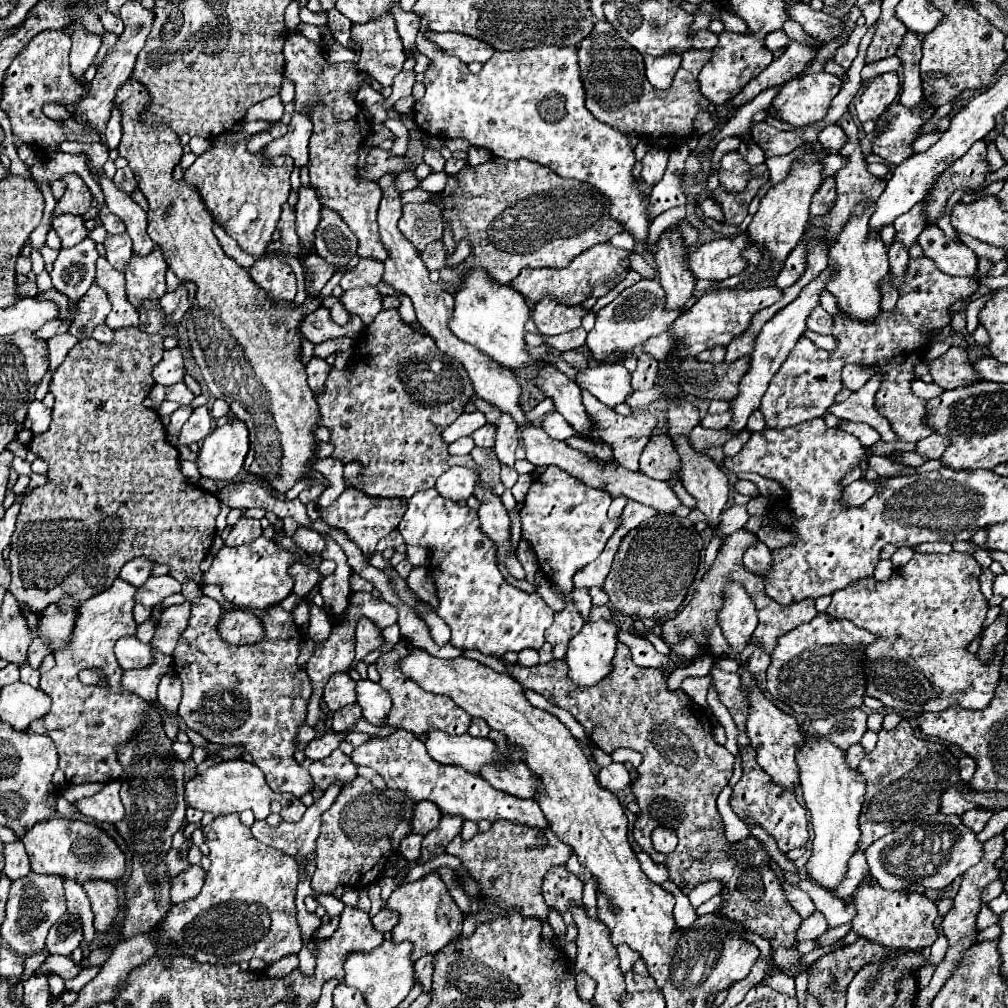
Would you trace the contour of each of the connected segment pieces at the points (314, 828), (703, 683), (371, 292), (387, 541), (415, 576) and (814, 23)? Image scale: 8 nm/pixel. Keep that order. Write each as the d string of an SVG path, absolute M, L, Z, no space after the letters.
M336 781L334 785L330 785L324 791L324 795L316 799L314 805L308 807L304 817L296 823L282 821L278 827L272 827L266 821L254 821L252 835L264 845L276 847L284 851L286 855L306 857L306 871L308 875L312 875L314 873L314 841L320 835L320 823L322 823L320 817L336 801L342 787L344 787L342 781Z
M709 675L703 677L689 676L682 682L682 689L685 693L701 708L710 708L707 703L708 687L711 683L711 677Z
M354 287L352 291L344 291L340 297L342 305L352 311L352 315L362 317L366 325L382 311L382 299L384 297L378 287Z
M392 531L390 535L386 535L378 545L376 545L376 551L374 553L382 553L384 549L388 549L388 547L396 547L396 545L402 545L404 541L402 541L402 535L398 533L398 531Z
M414 567L406 579L410 589L420 597L420 601L426 601L434 611L438 609L438 597L436 597L436 587L432 581L432 575L428 573L426 567Z
M796 3L796 5L788 5L786 7L788 17L798 21L804 31L816 39L820 39L822 43L830 43L838 37L842 37L846 23L842 23L838 17L834 15L826 15L824 11L814 11L810 5L806 3Z

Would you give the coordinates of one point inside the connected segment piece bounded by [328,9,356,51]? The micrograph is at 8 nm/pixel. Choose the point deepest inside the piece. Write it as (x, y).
(340, 28)

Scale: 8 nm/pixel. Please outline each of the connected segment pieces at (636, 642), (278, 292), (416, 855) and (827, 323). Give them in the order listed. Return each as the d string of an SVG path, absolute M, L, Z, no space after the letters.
M619 630L618 641L628 645L633 662L640 667L662 667L667 679L676 669L674 663L665 655L658 653L646 639L641 639L628 632Z
M268 253L266 259L258 259L250 269L250 277L260 289L270 293L270 297L294 301L296 277L292 269L282 263L280 253Z
M410 835L406 837L406 841L402 841L400 853L408 859L408 863L420 861L420 843L422 843L422 835Z
M820 305L814 307L806 319L806 325L810 331L816 331L816 333L824 333L824 335L830 335L830 329L832 329L832 315L828 311L824 311Z

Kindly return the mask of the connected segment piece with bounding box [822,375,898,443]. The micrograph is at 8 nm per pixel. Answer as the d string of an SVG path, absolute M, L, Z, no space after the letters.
M874 375L860 391L852 393L844 403L832 405L822 418L824 419L827 415L836 415L838 419L846 419L846 421L862 421L874 427L882 435L882 441L890 441L890 443L898 441L898 435L892 431L890 423L874 407L874 397L880 383L882 383L880 377Z

